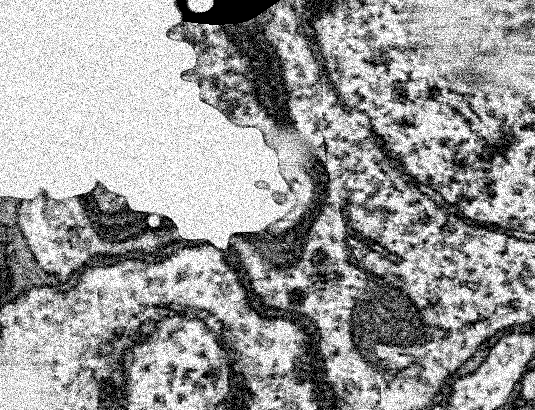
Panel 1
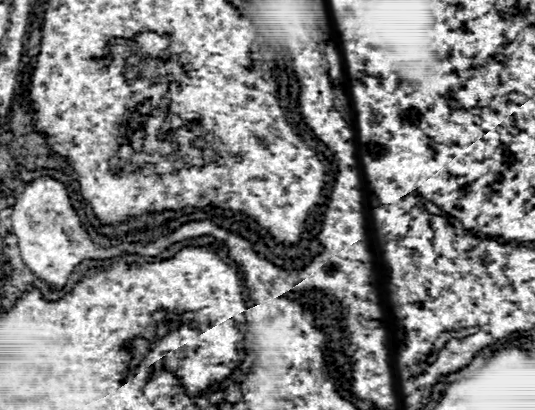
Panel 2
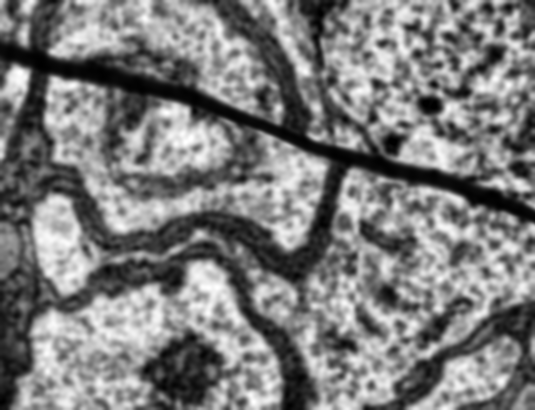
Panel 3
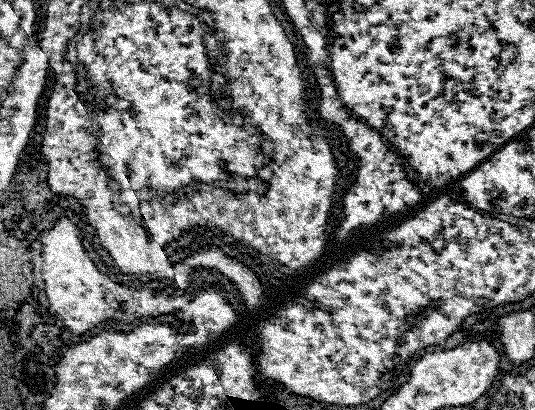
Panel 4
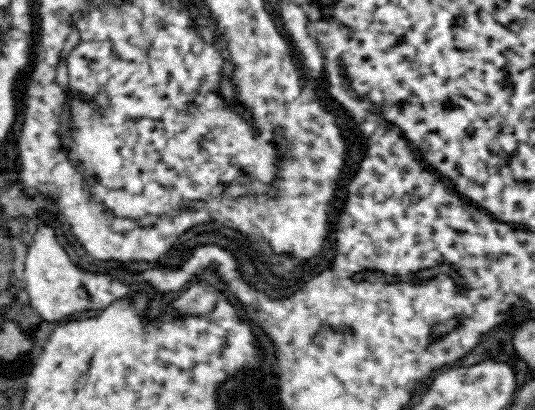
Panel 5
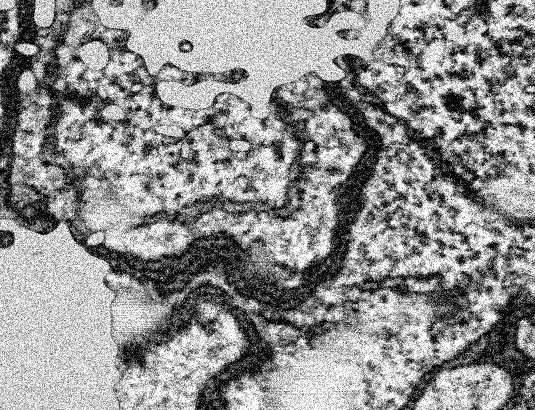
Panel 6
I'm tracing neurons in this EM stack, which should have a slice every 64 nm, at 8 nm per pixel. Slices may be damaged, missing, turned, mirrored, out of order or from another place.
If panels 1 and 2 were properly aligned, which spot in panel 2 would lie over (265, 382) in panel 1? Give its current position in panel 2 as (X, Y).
(295, 354)

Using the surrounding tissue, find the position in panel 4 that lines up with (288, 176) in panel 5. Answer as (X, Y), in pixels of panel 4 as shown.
(288, 193)

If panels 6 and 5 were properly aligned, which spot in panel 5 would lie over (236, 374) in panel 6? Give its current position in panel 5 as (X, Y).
(232, 374)

